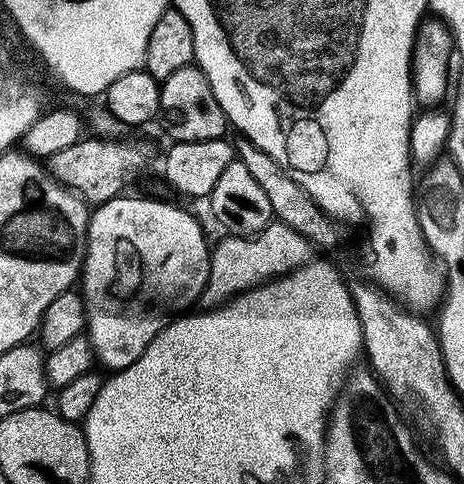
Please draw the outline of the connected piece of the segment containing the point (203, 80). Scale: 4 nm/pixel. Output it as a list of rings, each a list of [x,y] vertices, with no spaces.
[[[196,63],[183,66],[183,70],[175,70],[171,78],[160,81],[159,90],[159,124],[165,127],[165,132],[173,142],[211,142],[220,140],[226,135],[225,128],[230,127],[229,119],[223,114],[223,106],[215,99],[215,90],[211,90],[211,82],[207,82],[207,74],[197,67]]]

